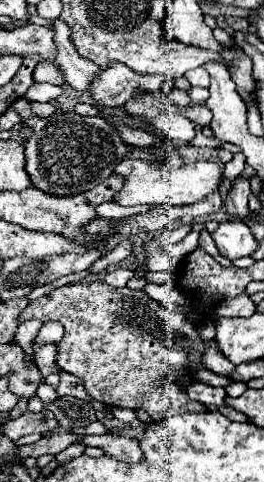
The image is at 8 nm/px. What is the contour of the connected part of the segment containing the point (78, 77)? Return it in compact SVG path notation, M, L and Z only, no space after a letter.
M52 19L50 29L54 33L54 45L56 45L54 65L62 71L68 85L80 91L88 91L88 81L92 79L92 73L98 73L98 65L76 53L70 41L70 29L62 19Z

